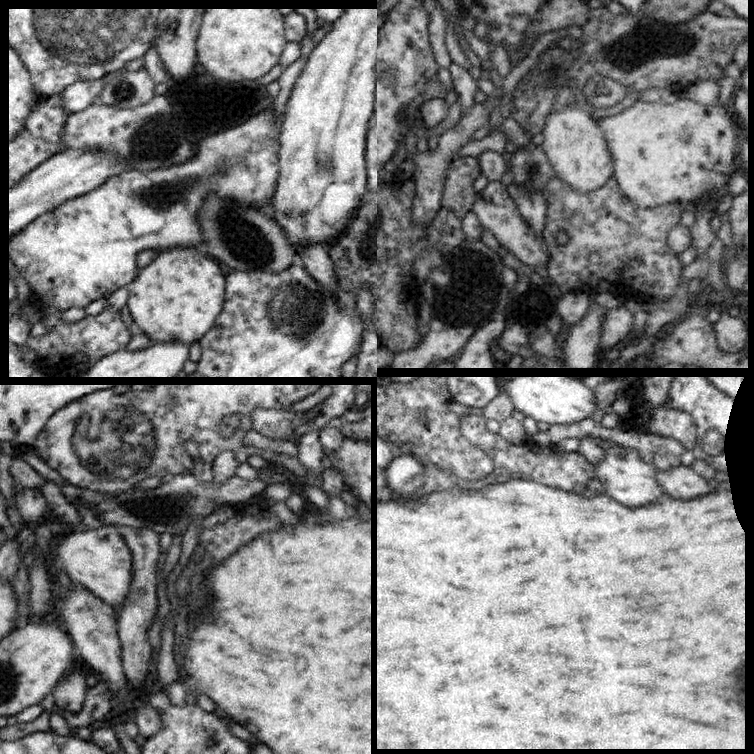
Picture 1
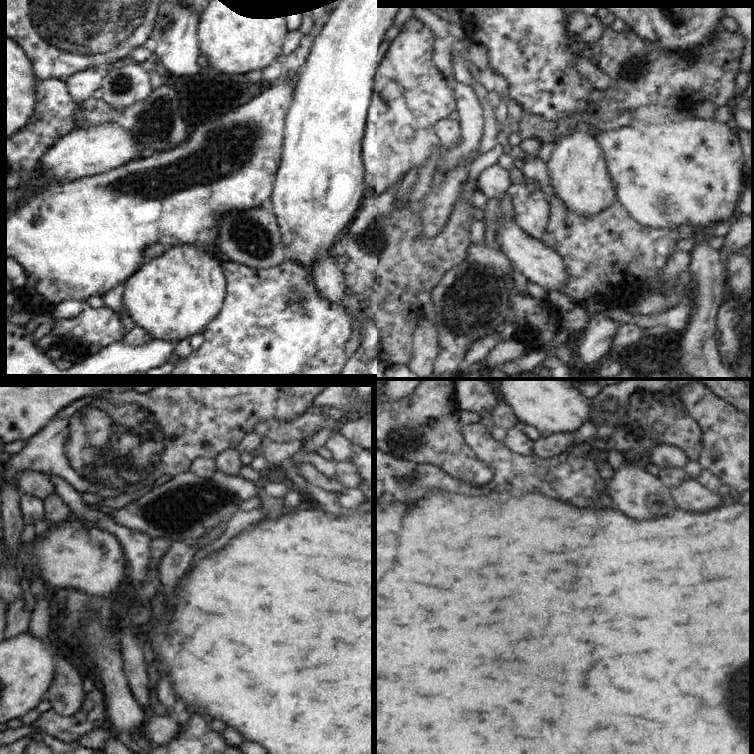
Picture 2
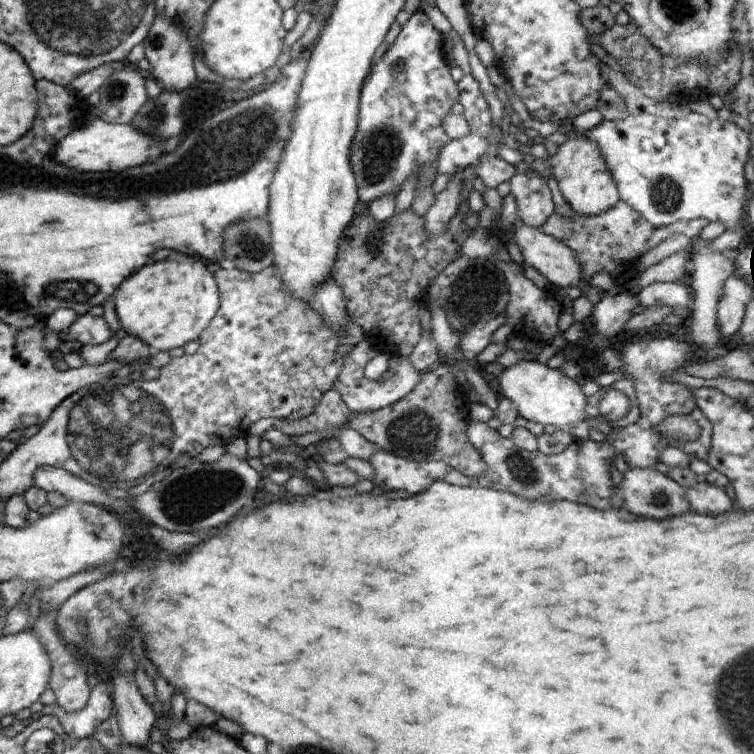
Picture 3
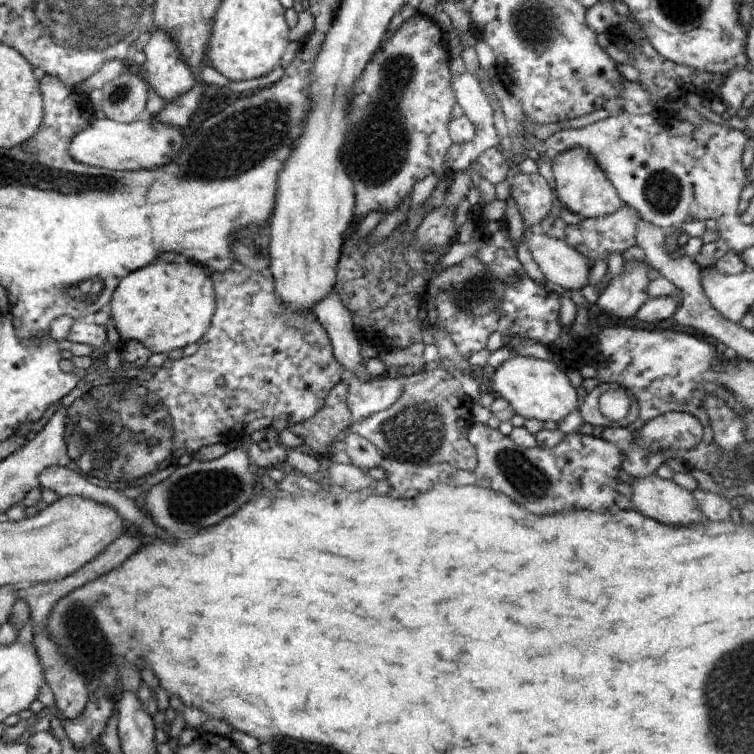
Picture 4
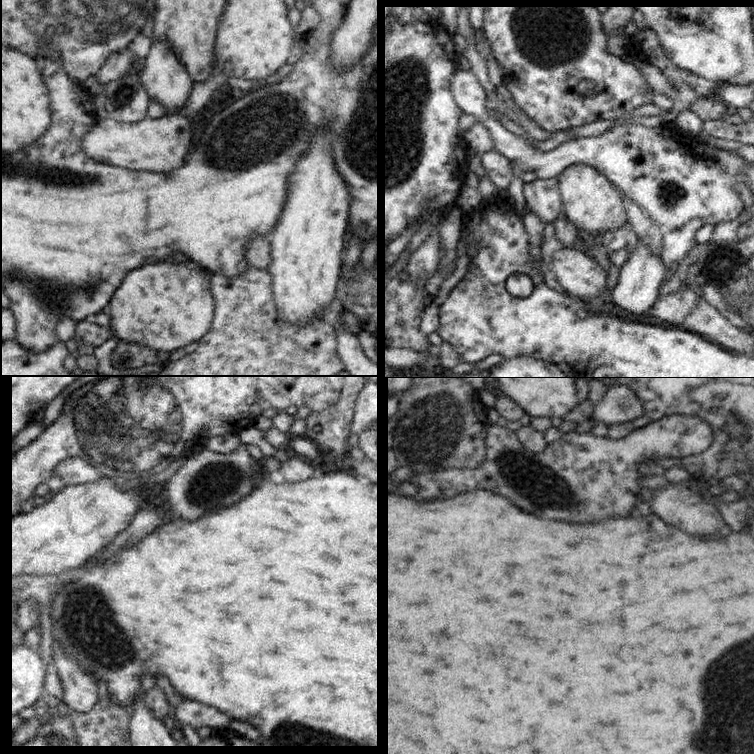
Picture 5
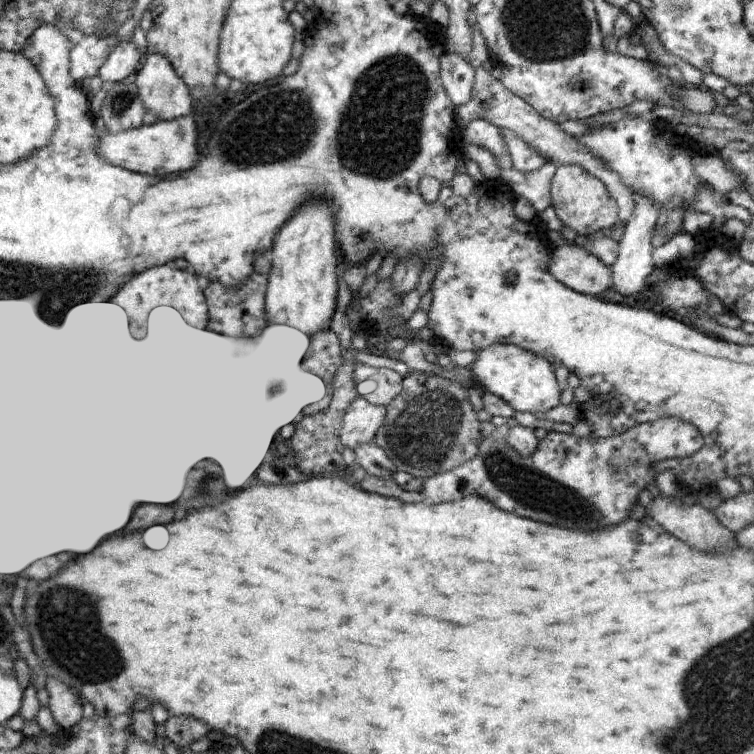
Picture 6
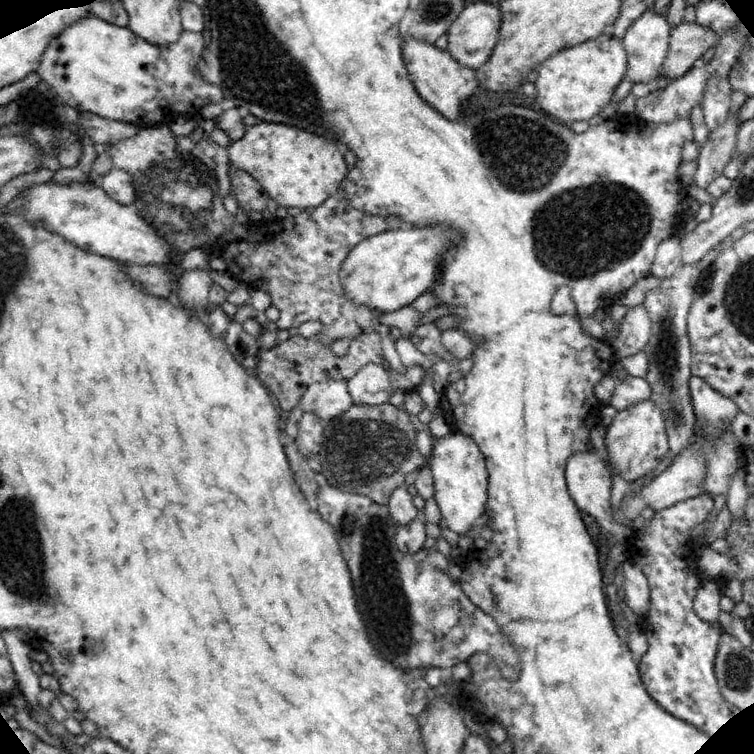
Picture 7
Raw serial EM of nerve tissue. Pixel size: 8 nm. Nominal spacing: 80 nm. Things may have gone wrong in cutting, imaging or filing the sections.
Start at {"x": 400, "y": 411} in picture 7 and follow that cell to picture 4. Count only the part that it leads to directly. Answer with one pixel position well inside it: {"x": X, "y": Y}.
{"x": 428, "y": 425}

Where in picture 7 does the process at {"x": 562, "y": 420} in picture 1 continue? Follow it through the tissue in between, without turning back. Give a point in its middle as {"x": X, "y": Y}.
{"x": 456, "y": 465}

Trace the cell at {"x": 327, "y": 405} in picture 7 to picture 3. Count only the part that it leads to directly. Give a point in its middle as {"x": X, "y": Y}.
{"x": 361, "y": 396}

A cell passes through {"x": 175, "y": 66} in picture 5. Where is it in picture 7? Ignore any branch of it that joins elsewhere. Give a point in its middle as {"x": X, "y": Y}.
{"x": 472, "y": 37}

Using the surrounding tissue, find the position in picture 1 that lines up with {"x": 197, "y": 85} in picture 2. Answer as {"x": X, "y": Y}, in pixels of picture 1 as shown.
{"x": 199, "y": 96}

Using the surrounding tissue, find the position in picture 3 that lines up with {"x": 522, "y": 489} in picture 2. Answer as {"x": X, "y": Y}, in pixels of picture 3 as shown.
{"x": 528, "y": 485}

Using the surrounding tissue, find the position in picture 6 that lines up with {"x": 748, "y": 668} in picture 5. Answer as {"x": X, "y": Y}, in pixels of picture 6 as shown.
{"x": 738, "y": 667}

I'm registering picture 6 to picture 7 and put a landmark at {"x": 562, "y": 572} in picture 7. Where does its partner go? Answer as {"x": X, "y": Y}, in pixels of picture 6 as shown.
{"x": 644, "y": 345}

